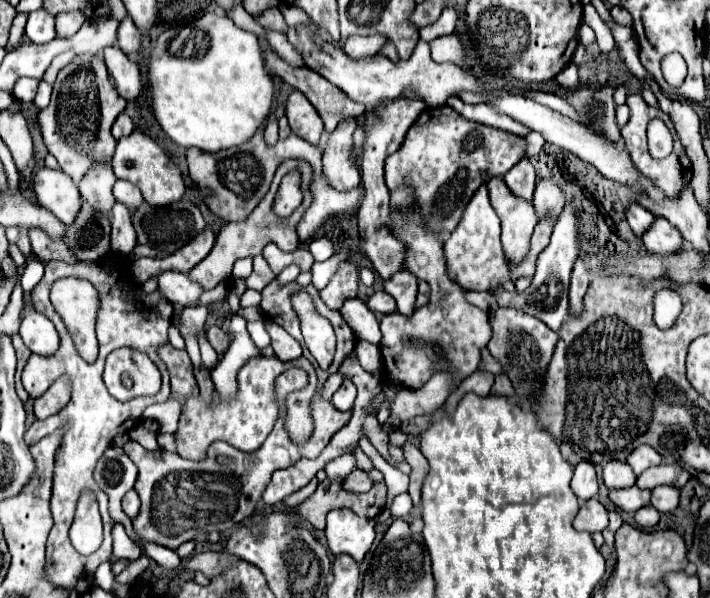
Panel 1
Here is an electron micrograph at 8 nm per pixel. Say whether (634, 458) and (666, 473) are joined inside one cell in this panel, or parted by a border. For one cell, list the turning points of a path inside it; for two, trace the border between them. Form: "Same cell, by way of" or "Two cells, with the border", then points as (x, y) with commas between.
Two cells, with the border (637, 477), (640, 474), (642, 474), (642, 472), (645, 472), (648, 468), (651, 468), (652, 466), (659, 466), (660, 464), (663, 464), (665, 461)

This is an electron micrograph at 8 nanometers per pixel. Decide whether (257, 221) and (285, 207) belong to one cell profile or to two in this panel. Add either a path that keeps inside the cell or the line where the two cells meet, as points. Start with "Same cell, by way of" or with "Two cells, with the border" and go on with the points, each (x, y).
Two cells, with the border (273, 203), (273, 211), (278, 216), (291, 216), (292, 212), (295, 212), (296, 208), (300, 207), (300, 204), (303, 200), (301, 185)

